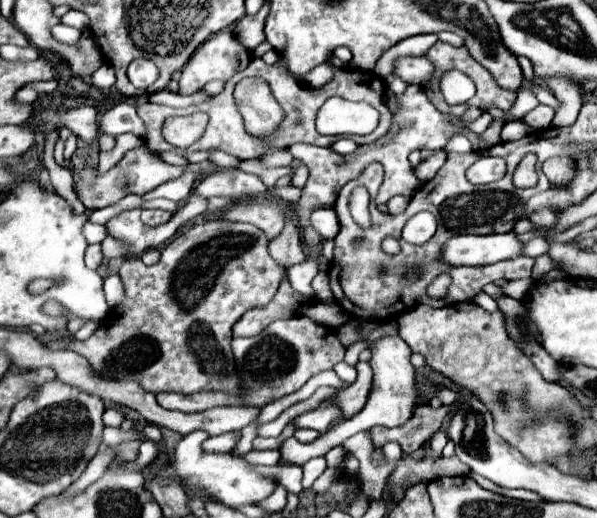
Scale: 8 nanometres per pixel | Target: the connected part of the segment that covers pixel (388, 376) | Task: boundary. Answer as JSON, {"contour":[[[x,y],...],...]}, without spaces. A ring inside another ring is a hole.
{"contour":[[[386,336],[386,338],[380,338],[378,342],[374,342],[370,346],[372,350],[372,360],[370,360],[370,366],[374,370],[374,386],[372,386],[372,392],[370,392],[370,398],[366,402],[366,406],[354,416],[350,418],[348,422],[342,422],[338,424],[338,428],[334,428],[334,432],[326,432],[322,434],[316,442],[310,442],[310,444],[302,444],[298,442],[294,436],[284,440],[280,452],[282,452],[282,460],[286,462],[292,462],[292,464],[306,464],[306,460],[310,458],[316,458],[316,456],[324,456],[328,450],[332,450],[334,446],[340,446],[346,438],[362,432],[362,430],[370,430],[374,426],[386,426],[386,428],[394,428],[394,426],[402,426],[410,420],[410,416],[414,414],[414,408],[420,404],[420,390],[418,390],[418,384],[416,384],[416,370],[410,362],[410,348],[408,344],[402,340],[402,338],[392,338],[392,336]]]}

